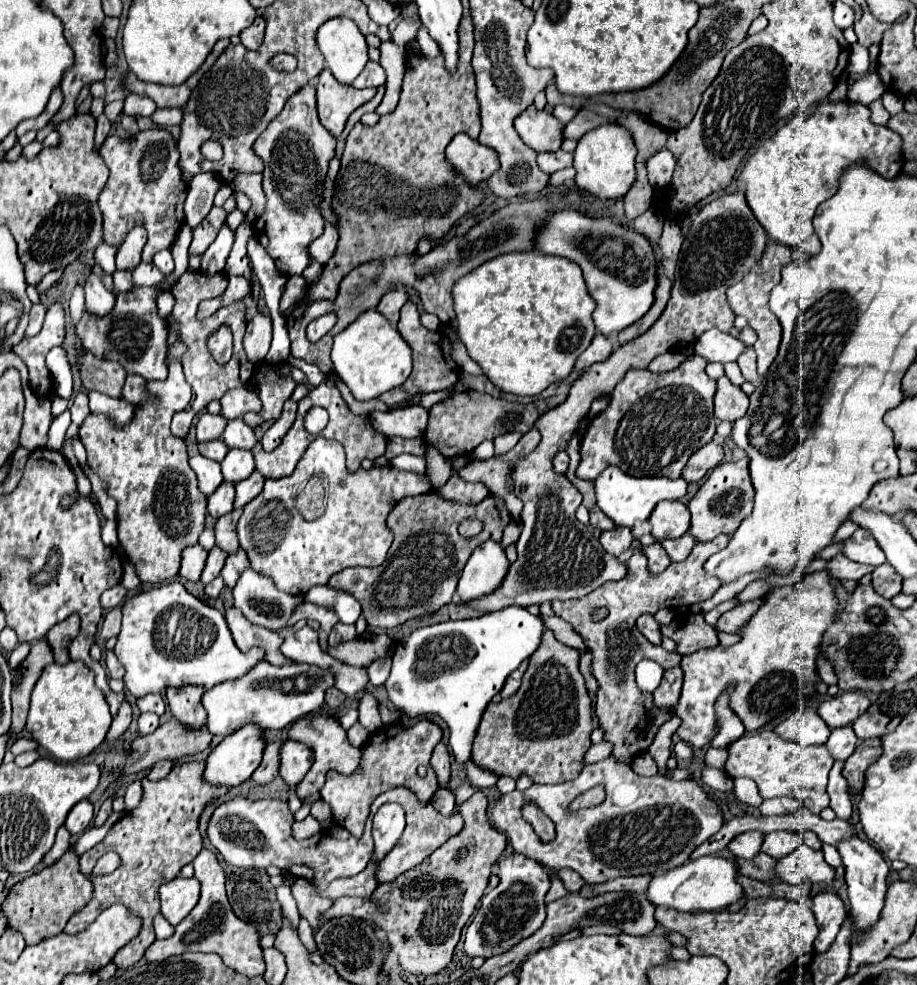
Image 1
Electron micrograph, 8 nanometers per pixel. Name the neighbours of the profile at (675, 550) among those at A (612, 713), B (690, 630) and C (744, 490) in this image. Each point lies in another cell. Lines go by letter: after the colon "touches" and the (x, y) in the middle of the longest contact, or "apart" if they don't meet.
A: touches (687, 556)
B: apart
C: touches (692, 536)

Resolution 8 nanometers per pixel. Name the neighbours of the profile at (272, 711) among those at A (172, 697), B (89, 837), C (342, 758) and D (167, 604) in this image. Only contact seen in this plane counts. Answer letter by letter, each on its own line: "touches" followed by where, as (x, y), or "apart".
A: touches (204, 706)
B: apart
C: touches (302, 717)
D: touches (235, 679)

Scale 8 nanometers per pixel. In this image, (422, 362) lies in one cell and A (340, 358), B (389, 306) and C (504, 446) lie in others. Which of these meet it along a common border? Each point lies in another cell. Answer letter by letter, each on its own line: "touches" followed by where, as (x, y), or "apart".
A: touches (411, 358)
B: touches (400, 311)
C: apart

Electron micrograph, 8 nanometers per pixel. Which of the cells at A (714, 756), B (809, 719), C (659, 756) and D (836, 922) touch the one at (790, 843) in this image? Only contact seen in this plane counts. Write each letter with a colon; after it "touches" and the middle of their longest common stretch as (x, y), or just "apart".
A: apart
B: apart
C: apart
D: apart

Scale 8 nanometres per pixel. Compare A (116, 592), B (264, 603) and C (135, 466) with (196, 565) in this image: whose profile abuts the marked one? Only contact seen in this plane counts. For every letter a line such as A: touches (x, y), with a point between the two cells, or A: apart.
A: apart
B: apart
C: touches (181, 553)

